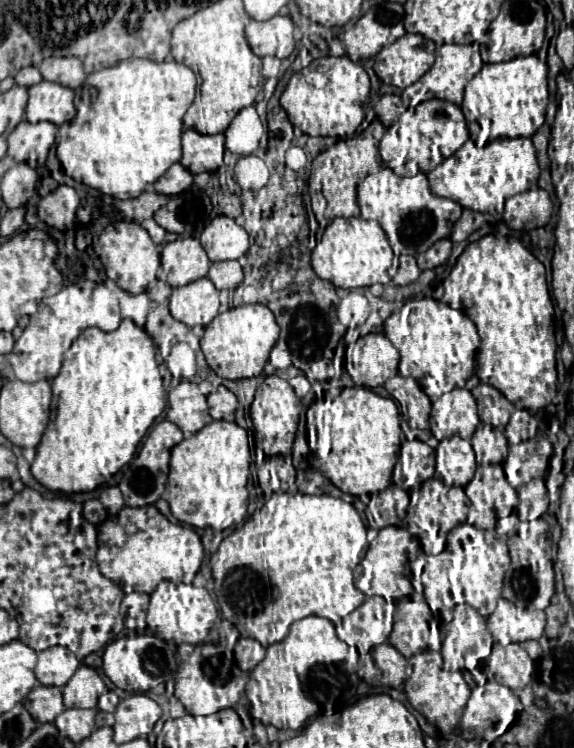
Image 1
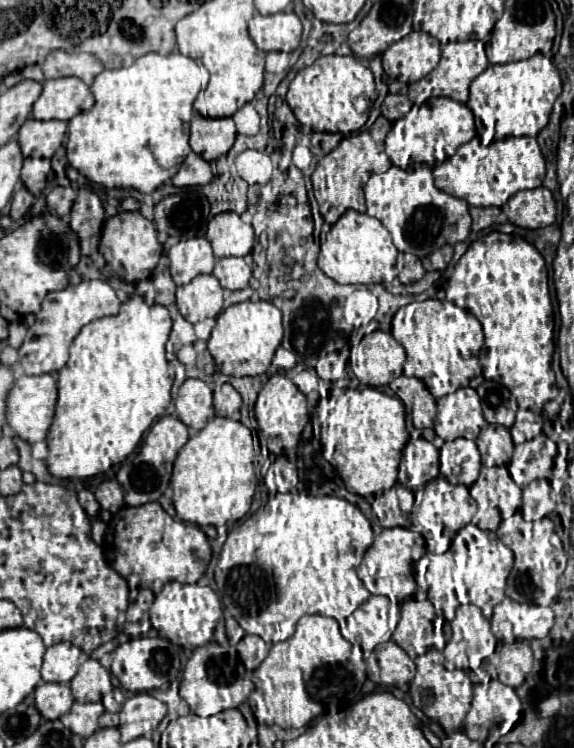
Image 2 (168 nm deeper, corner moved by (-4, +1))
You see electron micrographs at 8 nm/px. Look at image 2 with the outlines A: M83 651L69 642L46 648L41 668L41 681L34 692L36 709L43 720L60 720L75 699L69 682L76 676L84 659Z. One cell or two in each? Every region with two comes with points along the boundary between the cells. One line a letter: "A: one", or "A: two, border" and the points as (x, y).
A: two, border (41, 681), (64, 682), (68, 684)

